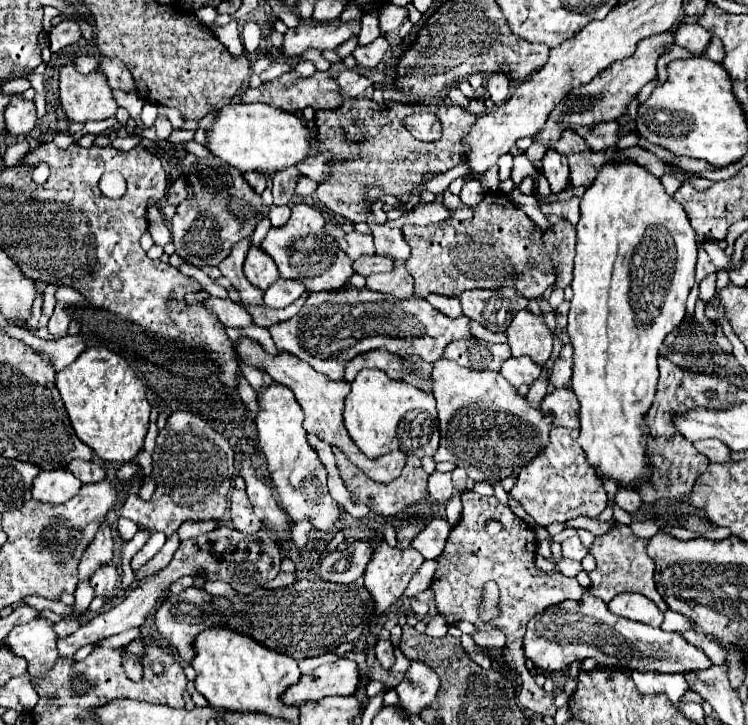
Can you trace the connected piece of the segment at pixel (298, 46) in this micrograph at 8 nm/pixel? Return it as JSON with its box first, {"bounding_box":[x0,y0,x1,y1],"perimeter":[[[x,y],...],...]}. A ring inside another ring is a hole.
{"bounding_box":[281,22,361,58],"perimeter":[[[303,22],[301,26],[287,30],[281,54],[285,54],[285,58],[297,58],[311,48],[337,50],[337,46],[359,36],[359,32],[361,22]]]}

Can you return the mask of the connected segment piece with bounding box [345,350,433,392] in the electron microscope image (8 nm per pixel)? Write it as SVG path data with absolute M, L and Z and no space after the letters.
M371 350L347 362L345 382L353 382L357 372L363 368L383 370L389 378L403 380L405 384L429 392L429 370L433 368L433 364L425 364L421 362L421 358L401 358L397 354L391 354L389 350Z

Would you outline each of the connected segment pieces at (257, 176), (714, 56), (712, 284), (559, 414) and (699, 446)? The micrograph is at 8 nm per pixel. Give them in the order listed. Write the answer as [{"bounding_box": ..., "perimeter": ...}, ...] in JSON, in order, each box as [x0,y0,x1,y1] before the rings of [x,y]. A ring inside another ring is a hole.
[{"bounding_box":[245,172,267,194],"perimeter":[[[249,172],[245,174],[245,180],[253,186],[253,190],[257,190],[257,194],[261,194],[267,188],[267,178],[261,172]]]},{"bounding_box":[705,38,725,62],"perimeter":[[[711,38],[711,44],[709,44],[709,50],[705,52],[705,56],[709,58],[709,60],[713,60],[713,62],[723,62],[723,58],[725,58],[725,50],[723,50],[723,46],[721,46],[721,40],[719,38]]]},{"bounding_box":[698,271,717,303],"perimeter":[[[717,271],[705,277],[699,284],[698,298],[704,303],[708,303],[716,294]]]},{"bounding_box":[541,388,579,428],"perimeter":[[[559,388],[541,402],[541,412],[553,418],[553,426],[579,428],[579,402],[571,390]]]},{"bounding_box":[693,440,731,462],"perimeter":[[[701,440],[701,442],[695,442],[693,446],[699,454],[707,456],[709,462],[725,462],[729,460],[729,454],[731,454],[731,450],[725,448],[725,444],[717,440]]]}]

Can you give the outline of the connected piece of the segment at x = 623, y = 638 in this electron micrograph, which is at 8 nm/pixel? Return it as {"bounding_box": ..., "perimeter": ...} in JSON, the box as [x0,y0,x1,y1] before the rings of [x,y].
{"bounding_box":[523,592,711,672],"perimeter":[[[589,592],[579,600],[565,600],[537,614],[523,636],[525,656],[543,672],[561,672],[573,660],[595,658],[599,666],[615,666],[629,670],[657,670],[657,672],[689,672],[711,666],[703,650],[687,644],[677,632],[663,632],[661,628],[645,626],[641,622],[625,622],[609,614],[607,604],[593,598]]]}

